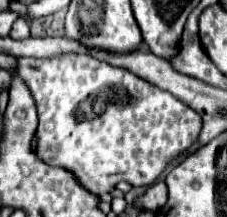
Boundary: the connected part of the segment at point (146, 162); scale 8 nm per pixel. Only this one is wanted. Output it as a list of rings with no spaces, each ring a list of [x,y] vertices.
[[[67,55],[65,59],[17,59],[17,73],[25,79],[39,111],[39,147],[37,157],[55,167],[73,169],[83,185],[93,193],[109,193],[115,183],[127,181],[133,187],[145,187],[157,181],[159,173],[191,143],[201,131],[201,115],[129,69],[111,67],[87,55]]]

